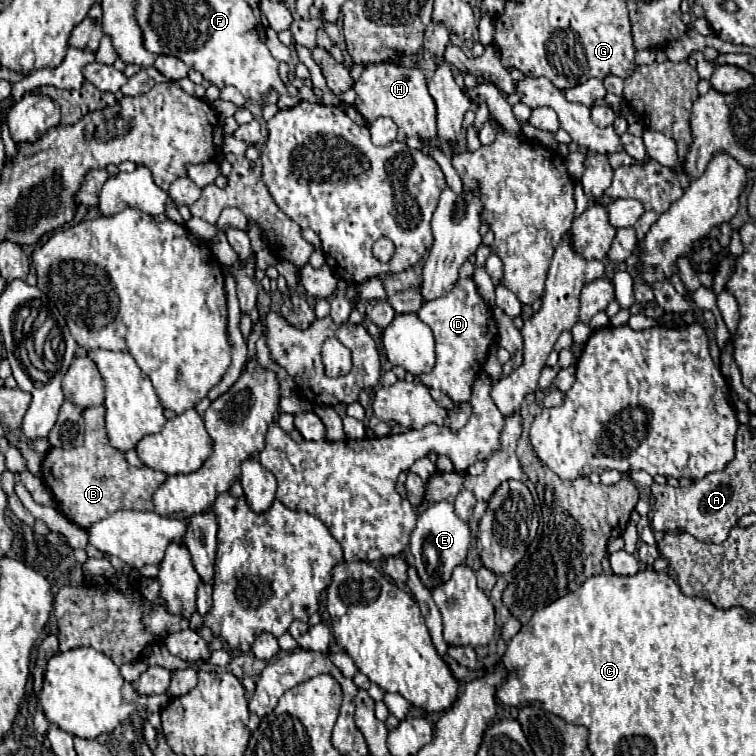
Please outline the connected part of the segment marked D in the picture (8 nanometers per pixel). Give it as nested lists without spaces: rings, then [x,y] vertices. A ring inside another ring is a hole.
[[[470,277],[458,279],[446,295],[424,301],[418,317],[432,329],[436,339],[436,365],[431,372],[419,375],[420,381],[428,388],[442,389],[456,405],[468,401],[472,383],[482,369],[492,341],[496,339],[496,321],[490,307],[478,293],[476,283]]]

